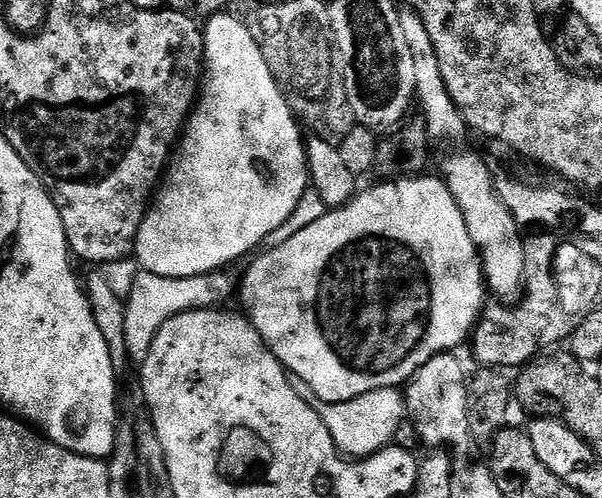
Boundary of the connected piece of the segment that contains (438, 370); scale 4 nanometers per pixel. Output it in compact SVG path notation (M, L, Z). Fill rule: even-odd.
M452 354L435 356L413 374L403 389L406 416L418 430L421 445L432 450L453 450L457 457L464 456L474 448L468 417L468 380L464 368Z

